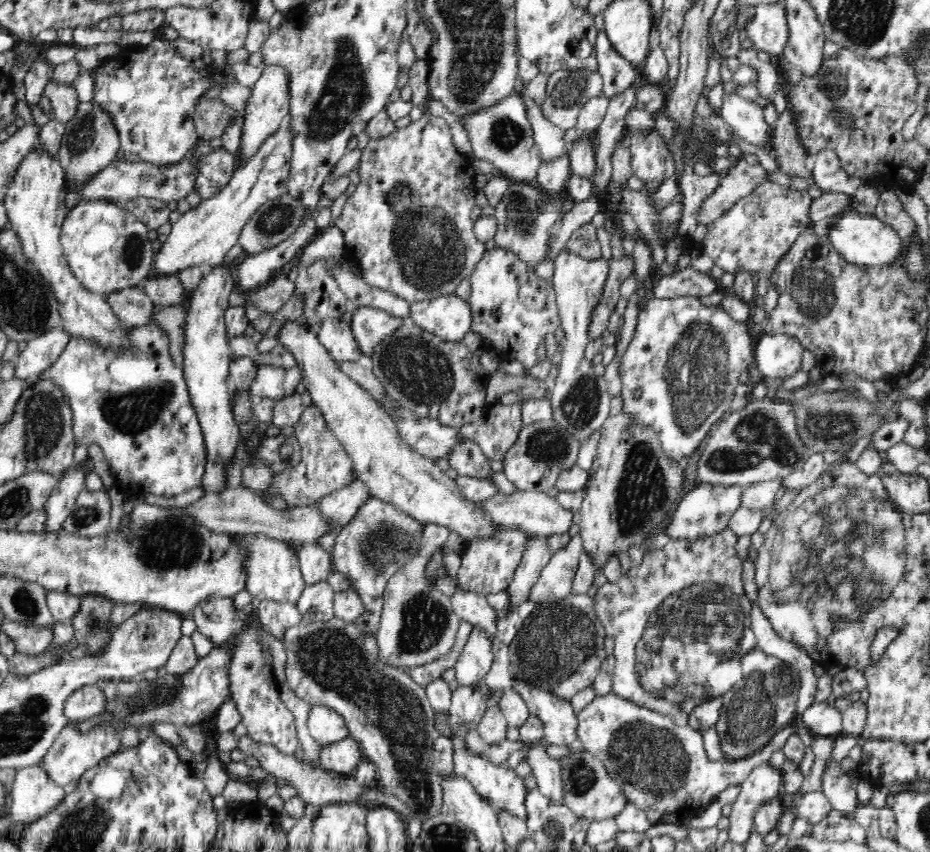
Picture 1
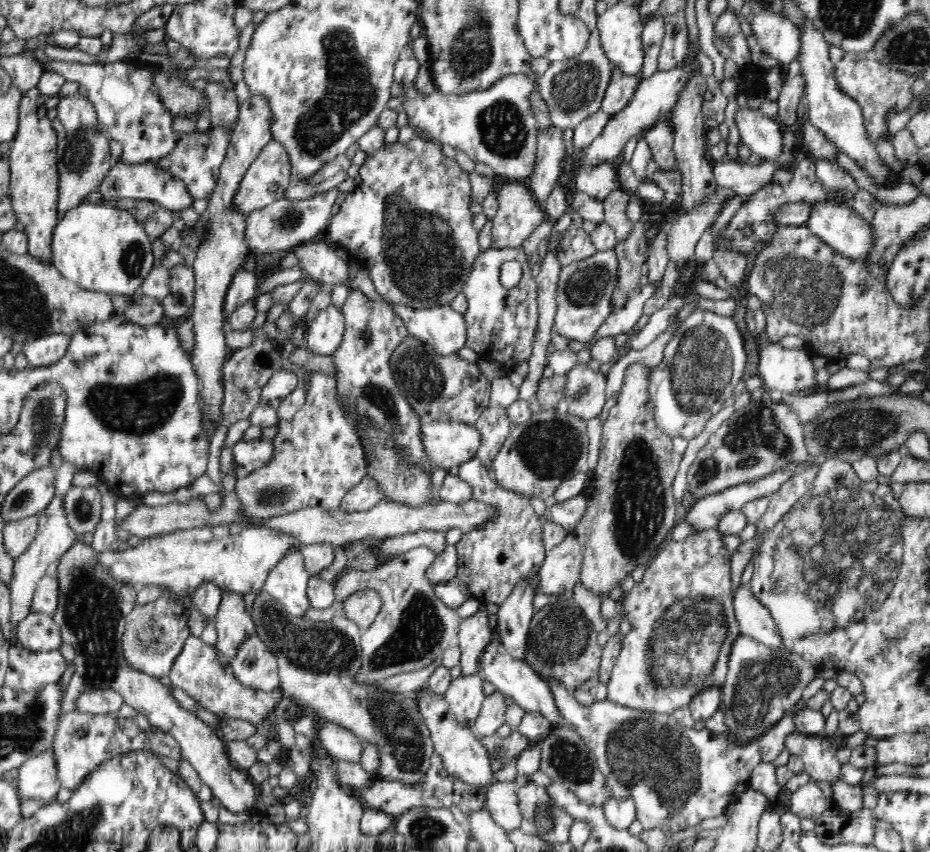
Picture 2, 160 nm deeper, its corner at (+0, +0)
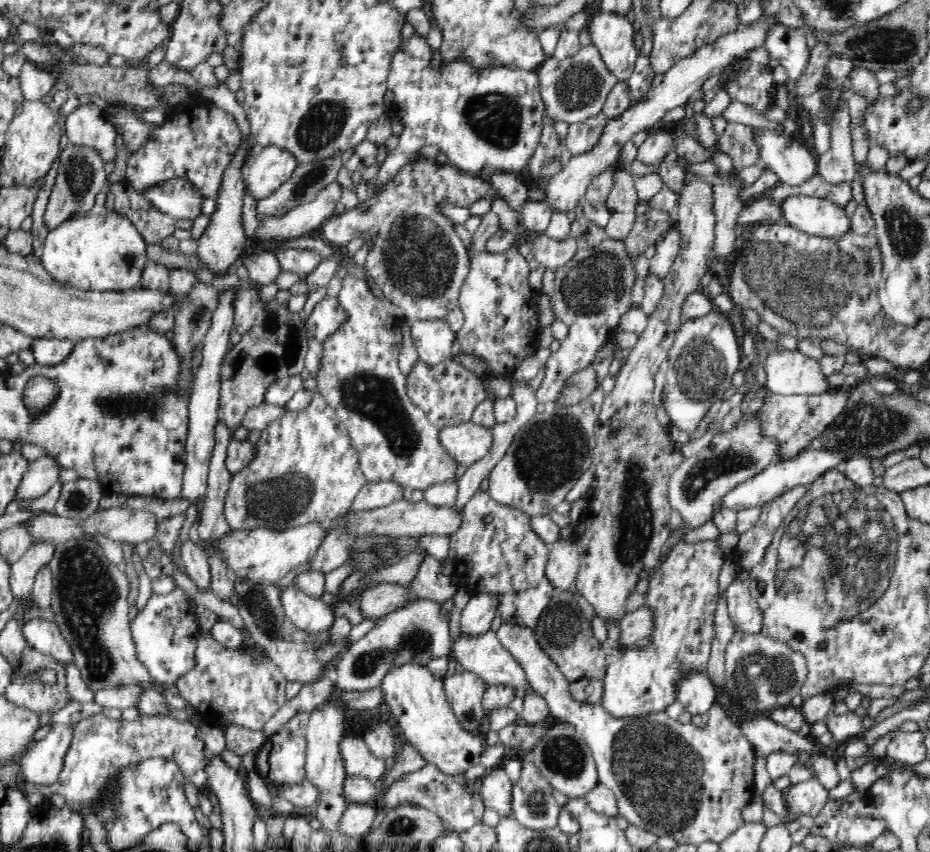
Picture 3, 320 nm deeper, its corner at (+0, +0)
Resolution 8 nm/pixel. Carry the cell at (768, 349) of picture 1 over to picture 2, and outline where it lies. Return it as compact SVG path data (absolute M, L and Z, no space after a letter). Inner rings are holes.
M764 340L759 349L759 376L767 390L780 390L784 395L803 394L817 389L815 356L804 348L788 349L780 343Z

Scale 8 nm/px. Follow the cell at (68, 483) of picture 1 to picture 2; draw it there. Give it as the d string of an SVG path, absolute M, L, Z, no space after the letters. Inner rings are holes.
M63 496L52 498L50 504L38 512L37 534L34 542L30 544L30 548L14 562L14 570L12 570L12 582L10 582L11 591L11 608L12 616L10 616L11 624L11 642L16 643L16 626L20 620L29 616L32 612L33 595L37 590L38 582L49 572L52 571L60 558L78 542L78 535L74 529L69 526L65 510L63 509Z

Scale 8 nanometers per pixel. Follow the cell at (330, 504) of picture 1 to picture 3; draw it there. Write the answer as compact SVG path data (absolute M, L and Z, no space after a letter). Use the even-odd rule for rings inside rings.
M367 481L352 500L351 512L374 510L403 498L402 486L392 481Z

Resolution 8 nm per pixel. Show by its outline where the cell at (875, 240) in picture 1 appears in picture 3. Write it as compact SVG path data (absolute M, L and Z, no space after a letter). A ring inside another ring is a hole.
M794 196L782 200L779 207L783 222L809 235L839 240L852 230L852 221L846 216L844 208L830 200Z

